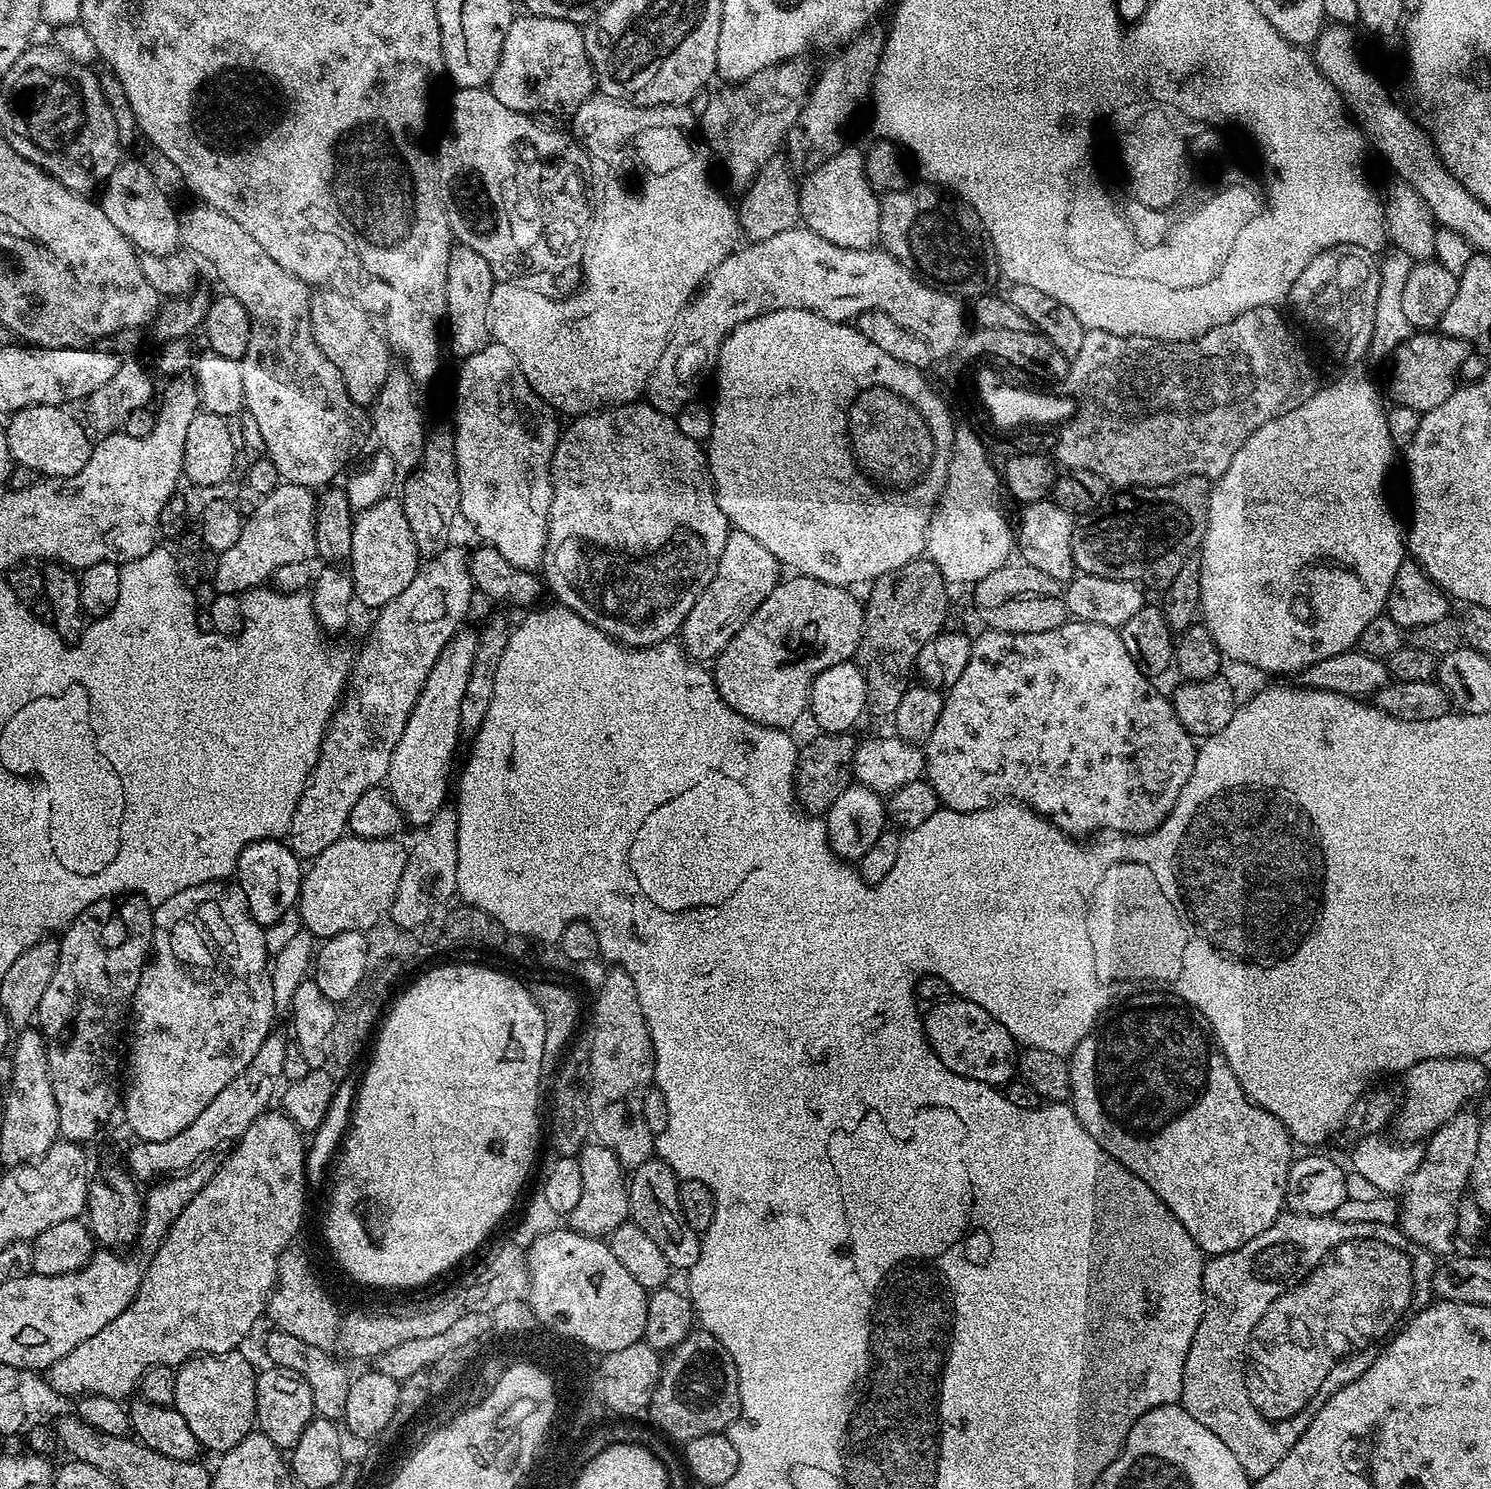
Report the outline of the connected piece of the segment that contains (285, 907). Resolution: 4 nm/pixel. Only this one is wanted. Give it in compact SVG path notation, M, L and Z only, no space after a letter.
M279 839L256 840L240 851L240 857L236 863L235 879L246 894L250 914L261 926L278 922L282 914L297 907L300 898L301 857L297 856L287 843L280 843L284 842Z

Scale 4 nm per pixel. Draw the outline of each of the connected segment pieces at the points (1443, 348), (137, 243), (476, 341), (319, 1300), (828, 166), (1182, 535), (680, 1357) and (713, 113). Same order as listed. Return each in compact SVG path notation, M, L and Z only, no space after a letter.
M1420 330L1408 337L1397 346L1396 351L1390 357L1392 363L1392 396L1397 405L1405 408L1413 408L1418 413L1434 410L1434 406L1442 406L1446 398L1456 391L1460 376L1460 367L1468 360L1469 341L1450 338L1436 330Z
M125 159L108 175L108 179L102 185L103 191L104 200L102 199L102 207L106 218L110 218L110 222L114 226L118 226L118 230L122 235L132 243L133 249L139 250L141 253L149 256L171 256L177 251L180 244L178 212L172 209L173 201L169 197L164 196L161 190L158 190L154 178L151 177L150 170L143 162L139 159Z
M463 246L453 247L446 266L446 344L452 347L457 358L478 354L490 343L488 307L494 283L494 269L474 250Z
M296 1246L285 1247L277 1259L278 1275L276 1287L268 1298L267 1319L273 1329L292 1334L295 1338L309 1343L310 1346L331 1349L331 1344L335 1345L338 1340L342 1319L341 1309L336 1309L331 1294L320 1285L319 1278L312 1273L307 1258L292 1247Z
M851 146L845 147L813 172L799 185L800 219L803 227L826 238L839 248L872 250L880 238L880 200L864 173L864 158Z
M1185 476L1172 484L1159 484L1157 488L1138 488L1133 492L1117 491L1103 511L1089 515L1073 527L1072 553L1077 569L1085 576L1135 580L1144 586L1168 586L1182 570L1183 564L1193 559L1204 543L1204 535L1208 529L1209 495L1210 484L1203 476Z
M694 1330L677 1348L671 1349L663 1357L660 1377L646 1412L677 1442L731 1429L740 1414L740 1379L722 1342L710 1332Z
M804 58L786 60L739 81L738 86L725 87L725 92L705 106L700 128L705 142L720 155L730 183L747 189L766 162L773 160L779 148L781 151L813 83L814 71Z

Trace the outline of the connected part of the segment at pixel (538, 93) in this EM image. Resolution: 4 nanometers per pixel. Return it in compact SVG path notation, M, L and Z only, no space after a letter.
M527 14L528 16L517 15L513 19L510 30L506 34L506 38L502 42L502 50L500 51L500 57L498 58L496 65L494 66L494 74L490 81L490 94L498 102L502 102L502 106L506 110L512 110L514 112L522 112L525 114L537 114L536 112L568 112L571 113L573 110L580 107L585 100L589 99L590 92L588 87L591 89L594 84L594 74L590 69L588 62L587 53L584 51L584 33L579 27L565 20L555 20L549 16L541 16L539 14Z

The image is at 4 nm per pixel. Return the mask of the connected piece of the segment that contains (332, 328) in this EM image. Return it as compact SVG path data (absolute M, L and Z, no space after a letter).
M320 290L311 297L310 300L310 326L314 330L314 342L318 350L322 352L338 370L350 398L361 406L372 406L376 401L376 396L382 390L383 383L386 382L390 369L388 356L390 349L382 335L381 329L374 323L373 317L367 312L363 312L353 300L349 300L342 292L335 290Z

